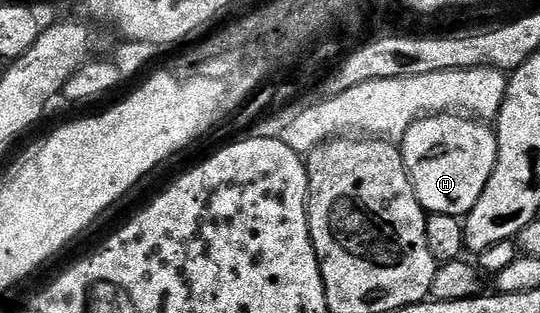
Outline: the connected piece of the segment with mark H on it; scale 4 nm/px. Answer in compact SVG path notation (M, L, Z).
M433 114L420 118L399 139L398 149L408 178L412 181L412 191L420 207L429 215L445 214L457 219L467 216L474 204L478 204L478 196L482 196L482 188L486 188L486 180L490 180L496 163L496 135L493 127L459 114Z

